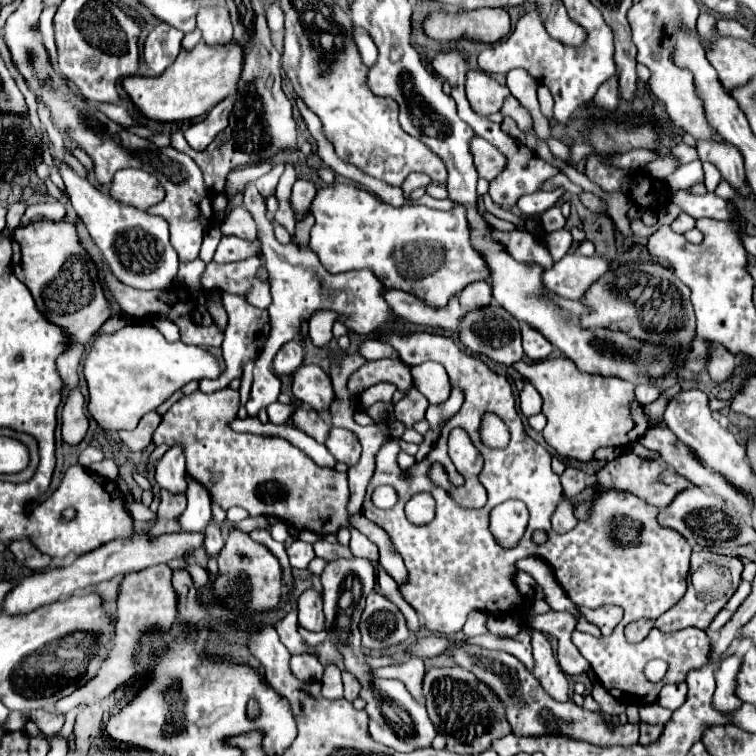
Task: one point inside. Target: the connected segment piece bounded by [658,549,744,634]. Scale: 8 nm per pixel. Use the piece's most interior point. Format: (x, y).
(714, 577)

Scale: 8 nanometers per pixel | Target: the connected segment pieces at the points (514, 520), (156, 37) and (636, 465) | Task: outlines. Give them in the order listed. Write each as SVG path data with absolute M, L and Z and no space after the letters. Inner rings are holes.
M510 500L496 506L490 514L490 531L496 534L504 548L514 547L524 535L529 512L522 502ZM504 518L504 520L498 520Z
M160 22L144 42L144 60L150 70L162 74L178 56L184 34Z
M626 452L626 454L620 454L618 458L614 458L612 462L608 462L600 472L598 472L598 482L606 488L620 488L620 490L630 490L632 494L638 494L640 498L644 498L648 504L652 506L658 506L660 510L666 508L674 496L678 496L678 492L690 488L692 484L682 478L680 474L676 474L674 470L666 468L660 464L660 460L646 460L646 458L640 458L632 452Z

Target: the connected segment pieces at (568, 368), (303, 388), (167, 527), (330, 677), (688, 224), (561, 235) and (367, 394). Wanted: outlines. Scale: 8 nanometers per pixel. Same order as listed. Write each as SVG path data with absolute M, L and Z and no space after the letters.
M544 358L542 362L532 362L528 364L526 360L520 360L514 364L514 368L524 374L534 388L540 392L544 404L542 404L542 412L548 418L546 428L542 430L544 440L560 454L560 456L568 456L580 462L588 462L594 458L594 452L602 446L626 446L630 444L630 432L636 428L638 418L640 418L640 436L648 430L648 426L658 426L658 428L666 428L664 420L654 422L646 412L644 406L636 400L634 394L634 386L632 382L626 382L622 378L614 378L614 376L600 376L600 374L584 374L580 370L576 370L574 362L570 362L568 358Z
M302 366L292 380L292 392L298 400L318 412L328 412L334 402L334 390L330 376L320 366Z
M160 490L162 502L158 508L158 522L152 526L150 536L180 532L180 526L174 522L186 510L186 494L168 494L168 490Z
M328 666L324 670L324 678L322 678L322 696L330 698L330 700L338 700L344 696L342 690L338 690L340 684L340 670L336 666Z
M682 212L678 217L673 221L671 227L674 232L678 234L684 234L688 230L695 227L696 220L689 216L688 214Z
M568 230L550 232L550 234L544 236L544 242L546 242L550 254L554 256L554 260L560 260L572 248L572 236L570 236Z
M378 382L369 387L359 396L359 408L367 410L376 402L390 402L392 394L396 392L396 386L390 382Z

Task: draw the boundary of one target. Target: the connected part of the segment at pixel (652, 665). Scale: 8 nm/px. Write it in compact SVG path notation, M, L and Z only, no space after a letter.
M650 660L644 674L650 682L660 682L662 676L666 674L666 670L668 670L668 664L664 660Z

